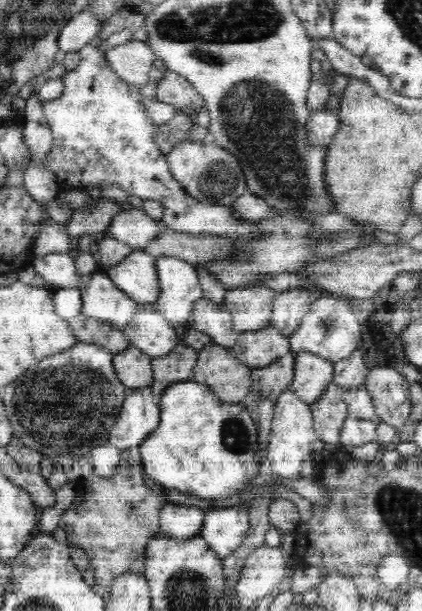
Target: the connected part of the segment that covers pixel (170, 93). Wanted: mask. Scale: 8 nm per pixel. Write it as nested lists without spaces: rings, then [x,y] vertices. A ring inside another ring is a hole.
[[[168,68],[163,74],[164,80],[156,83],[155,99],[158,102],[172,104],[179,112],[198,112],[205,106],[199,92],[184,76]]]

